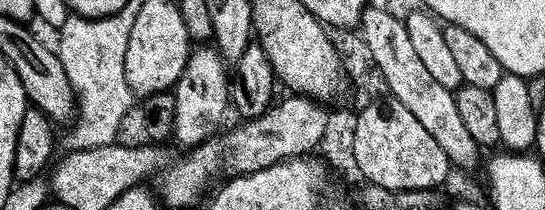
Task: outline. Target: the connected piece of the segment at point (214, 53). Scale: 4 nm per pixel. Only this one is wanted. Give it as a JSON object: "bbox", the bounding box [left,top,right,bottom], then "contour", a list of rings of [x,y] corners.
{"bbox":[172,45,230,149],"contour":[[[202,45],[191,52],[172,93],[175,99],[175,142],[191,149],[221,128],[219,125],[230,107],[230,78],[226,72],[227,66],[215,46]]]}

